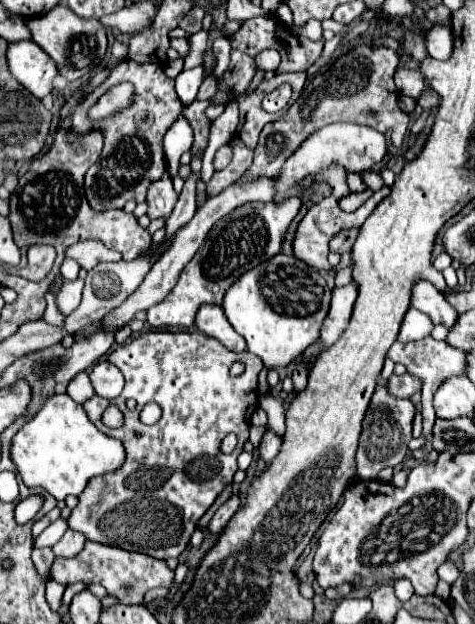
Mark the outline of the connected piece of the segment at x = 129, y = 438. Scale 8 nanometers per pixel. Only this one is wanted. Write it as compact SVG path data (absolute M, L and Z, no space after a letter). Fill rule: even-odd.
M187 331L139 333L129 343L119 345L109 355L109 361L115 367L125 367L123 393L113 401L95 395L83 407L99 431L117 437L125 445L127 461L119 471L103 475L109 479L109 489L103 491L99 503L95 503L91 491L85 489L85 493L79 497L79 505L71 511L69 527L81 531L89 541L143 553L153 559L179 557L187 549L189 537L195 531L195 525L201 519L201 515L213 505L217 495L233 481L233 475L237 471L237 455L243 451L243 443L249 439L249 417L257 409L257 375L263 369L263 363L253 353L233 353L213 337ZM235 361L243 361L245 365L245 371L239 377L229 375L229 369ZM127 397L133 397L137 401L137 407L133 411L125 407ZM149 401L159 403L159 407L163 409L163 417L155 425L143 425L139 421L139 411ZM107 405L117 405L123 411L125 425L121 429L109 429L103 425L101 415L107 409ZM229 433L237 435L237 447L233 449L233 453L225 455L221 451L221 441Z

